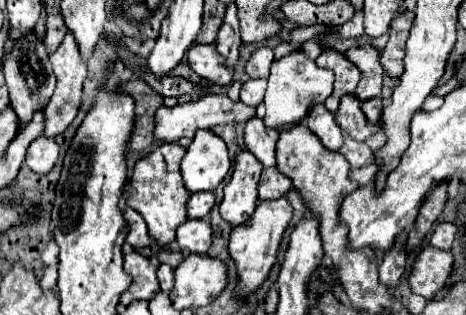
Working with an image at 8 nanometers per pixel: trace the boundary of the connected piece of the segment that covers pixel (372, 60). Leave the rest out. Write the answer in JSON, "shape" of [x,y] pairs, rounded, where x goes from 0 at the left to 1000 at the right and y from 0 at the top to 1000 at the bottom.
{"shape":[[[770,143],[770,149],[745,156],[736,175],[775,225],[775,257],[762,289],[766,308],[770,314],[809,308],[818,295],[818,251],[822,251],[813,162],[796,143]]]}

